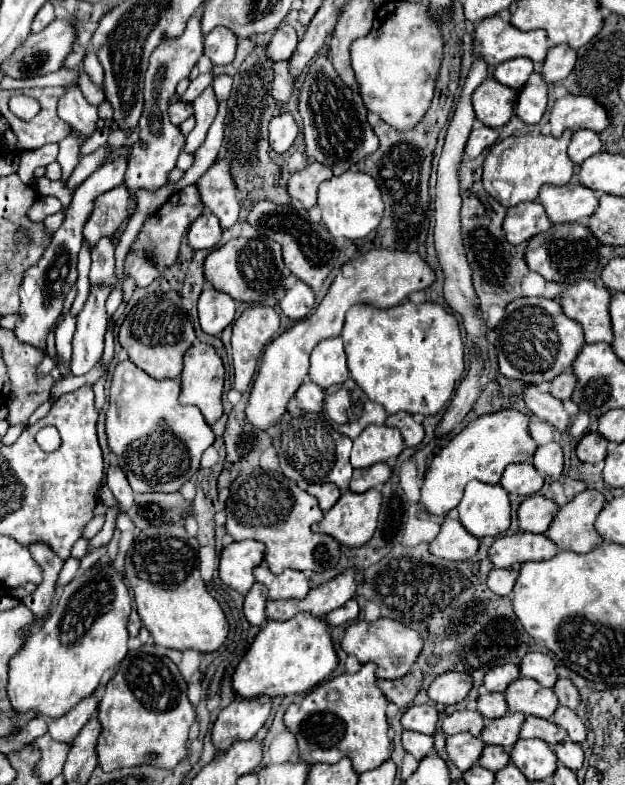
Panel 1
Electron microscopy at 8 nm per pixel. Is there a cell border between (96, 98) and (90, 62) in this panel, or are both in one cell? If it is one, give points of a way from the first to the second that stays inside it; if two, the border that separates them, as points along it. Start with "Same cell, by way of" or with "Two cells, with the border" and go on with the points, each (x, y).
Two cells, with the border (81, 68), (85, 69), (85, 72), (89, 74), (91, 80), (100, 89), (102, 89)

